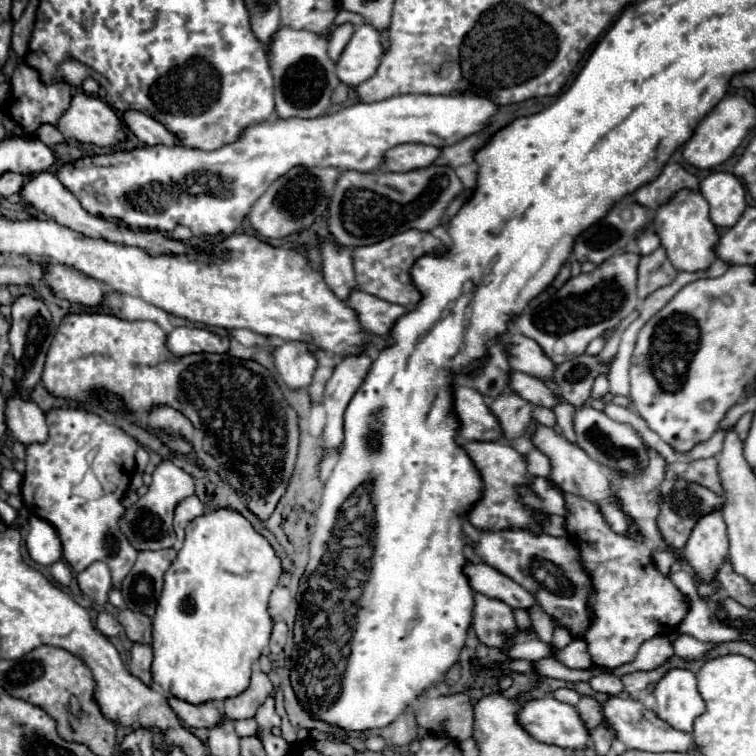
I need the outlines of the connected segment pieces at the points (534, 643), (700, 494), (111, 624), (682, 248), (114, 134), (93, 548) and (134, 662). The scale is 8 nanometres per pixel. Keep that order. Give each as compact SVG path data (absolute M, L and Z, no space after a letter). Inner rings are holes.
M534 636L534 638L528 638L528 640L512 646L506 652L506 656L508 658L524 658L524 660L542 660L542 658L552 658L554 650Z
M676 480L672 492L668 496L664 496L662 506L660 506L660 514L658 514L658 528L660 528L664 542L670 544L672 548L684 548L684 544L690 538L690 532L696 526L696 522L702 516L706 516L714 510L720 510L722 506L724 506L724 500L718 494L714 494L712 490L708 490L696 482Z
M100 612L98 614L98 620L96 620L96 628L100 634L104 634L106 638L112 638L112 636L118 636L122 632L122 626L118 624L118 620L108 614L108 612Z
M678 190L668 202L664 202L652 220L652 230L660 236L662 246L668 252L670 262L676 266L676 270L696 272L706 270L714 260L714 244L718 244L718 232L714 224L710 224L708 216L710 208L700 192L694 190Z
M84 92L72 96L68 110L58 118L58 130L66 138L96 146L114 146L124 140L122 122L114 110L98 96Z
M54 408L46 414L46 422L50 426L48 442L28 446L26 476L22 484L24 508L30 514L50 522L58 530L64 560L74 568L74 572L86 570L92 562L106 562L112 572L114 588L120 590L122 580L138 556L118 528L118 520L124 512L120 500L136 468L134 454L138 442L118 426L110 426L100 416L86 410ZM94 448L98 448L98 454L90 468L96 468L96 476L104 488L104 494L96 500L86 500L76 496L72 488L86 474L86 454L90 454Z
M134 642L134 646L132 646L132 658L130 658L130 664L128 664L130 672L134 676L138 676L146 686L152 686L152 688L160 690L152 682L150 664L152 664L152 646L150 644L138 644L138 642Z

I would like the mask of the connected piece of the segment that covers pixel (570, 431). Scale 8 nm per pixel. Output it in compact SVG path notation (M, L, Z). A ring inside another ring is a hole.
M560 400L558 404L552 406L552 412L556 414L556 424L562 428L562 436L566 436L566 440L576 442L576 434L574 434L574 406L566 404L564 400Z

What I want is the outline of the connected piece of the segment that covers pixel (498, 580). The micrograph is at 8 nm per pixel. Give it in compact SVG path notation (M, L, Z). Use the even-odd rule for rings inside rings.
M466 562L464 574L468 576L470 588L474 592L502 600L510 608L526 610L532 604L536 604L536 600L534 600L534 596L530 596L530 592L526 592L520 584L514 584L514 580L510 580L508 576L502 576L496 568L490 568L484 562L480 562L480 564Z

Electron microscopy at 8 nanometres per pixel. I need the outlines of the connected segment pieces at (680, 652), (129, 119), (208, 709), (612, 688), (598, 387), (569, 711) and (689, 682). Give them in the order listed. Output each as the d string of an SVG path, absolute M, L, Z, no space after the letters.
M680 634L678 640L674 642L674 652L676 656L680 656L682 660L686 662L692 662L692 660L698 660L702 658L708 650L712 650L716 644L712 642L700 642L688 634Z
M126 110L122 122L144 144L176 144L172 132L162 128L162 124L158 124L154 118L146 116L144 112Z
M170 696L168 700L170 700L170 706L174 708L174 712L178 712L180 720L192 728L208 728L210 730L224 722L224 714L218 710L218 704L214 704L214 702L194 706L194 704L186 704L174 696Z
M600 674L600 676L592 678L590 686L592 686L592 690L608 694L608 696L620 696L624 690L622 680L618 676L612 676L612 674Z
M600 374L592 386L592 398L602 398L606 392L608 392L608 378L606 374Z
M540 696L540 698L532 698L528 702L522 702L516 714L520 726L538 742L544 744L554 744L560 748L586 748L590 734L586 730L586 726L582 724L582 718L578 716L576 708L564 702L558 702L554 696Z
M674 668L656 686L656 714L672 728L692 732L694 720L704 714L704 700L696 688L696 676L690 670Z

